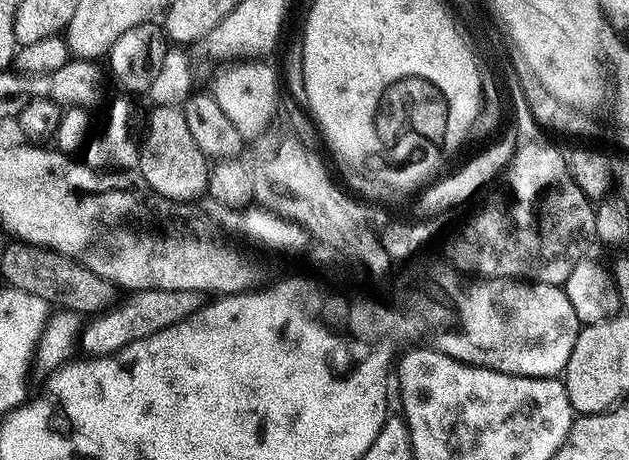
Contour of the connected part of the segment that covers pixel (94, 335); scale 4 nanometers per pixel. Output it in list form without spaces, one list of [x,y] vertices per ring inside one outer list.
[[[135,290],[126,299],[123,297],[121,301],[103,310],[101,314],[91,317],[89,321],[81,328],[80,346],[82,342],[82,350],[86,354],[91,354],[91,359],[108,358],[117,355],[119,352],[125,351],[126,347],[131,346],[134,342],[140,342],[160,332],[167,330],[172,324],[182,322],[190,314],[195,314],[200,307],[204,305],[203,295],[197,292],[175,292],[172,290]]]

